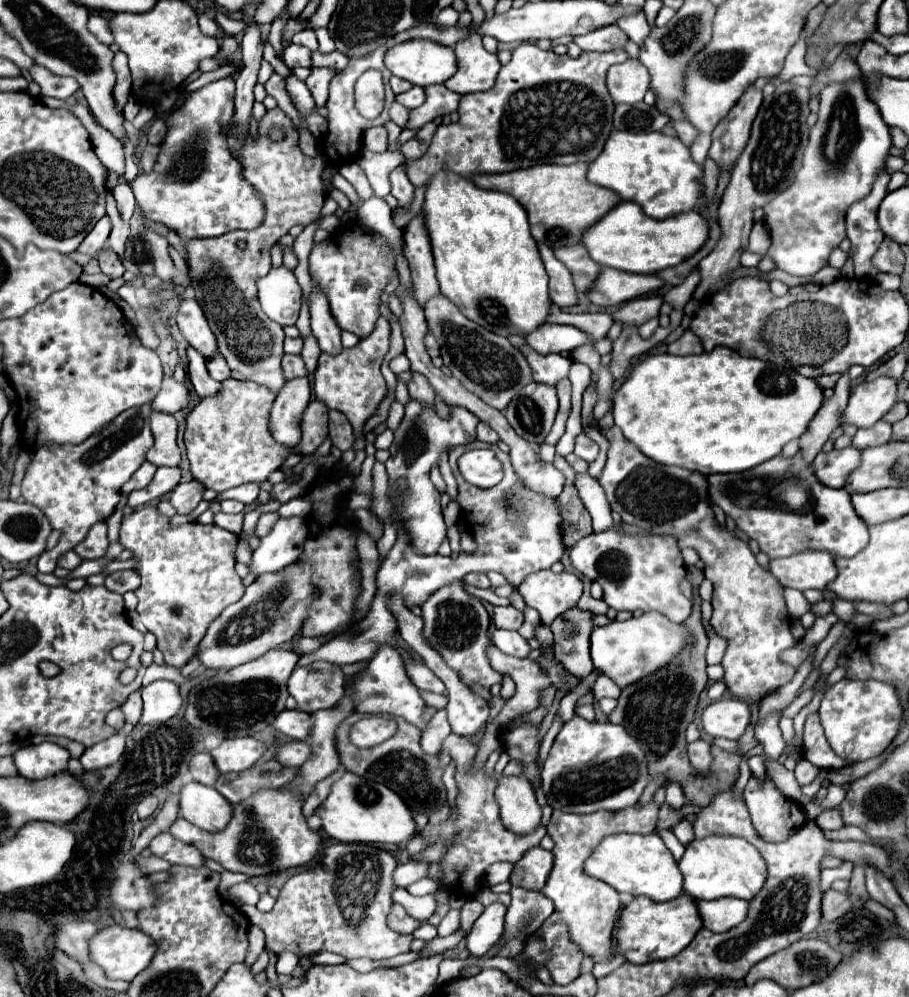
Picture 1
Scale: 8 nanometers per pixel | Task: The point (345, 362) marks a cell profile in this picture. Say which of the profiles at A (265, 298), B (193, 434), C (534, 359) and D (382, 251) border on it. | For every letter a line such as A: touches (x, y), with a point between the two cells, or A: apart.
A: apart
B: touches (321, 402)
C: apart
D: touches (372, 330)

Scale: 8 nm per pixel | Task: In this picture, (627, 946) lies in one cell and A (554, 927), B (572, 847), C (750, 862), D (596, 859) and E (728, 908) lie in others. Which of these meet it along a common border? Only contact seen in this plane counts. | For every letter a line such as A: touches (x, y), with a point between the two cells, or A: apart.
A: apart
B: touches (614, 929)
C: touches (690, 896)
D: touches (656, 900)
E: touches (699, 915)

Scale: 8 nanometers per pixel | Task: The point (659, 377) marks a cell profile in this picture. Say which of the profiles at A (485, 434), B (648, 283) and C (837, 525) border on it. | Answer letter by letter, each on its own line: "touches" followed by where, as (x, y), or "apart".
A: apart
B: apart
C: touches (744, 470)

